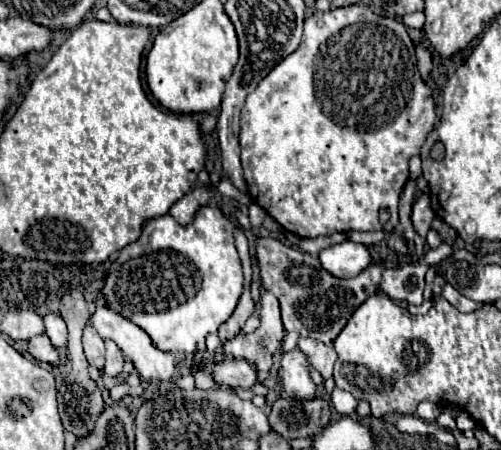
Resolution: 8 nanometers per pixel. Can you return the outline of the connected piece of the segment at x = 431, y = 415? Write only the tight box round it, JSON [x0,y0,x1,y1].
[421,401,441,420]

